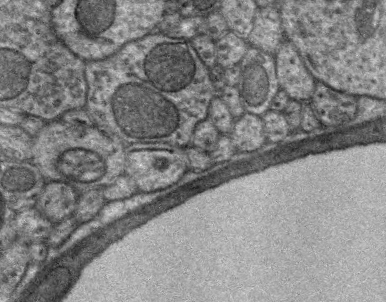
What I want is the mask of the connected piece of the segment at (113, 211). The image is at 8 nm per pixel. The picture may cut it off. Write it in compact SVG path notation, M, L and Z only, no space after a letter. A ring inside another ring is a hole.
M188 169L183 176L174 184L152 192L140 192L137 191L135 194L128 198L107 201L99 213L91 220L78 224L75 230L69 235L69 237L58 247L49 247L45 265L50 263L54 258L64 253L73 244L79 241L81 238L88 235L94 229L104 226L120 217L126 213L138 208L139 206L146 204L157 197L160 197L172 190L195 180L199 177L210 174L207 169L203 171L190 170Z

